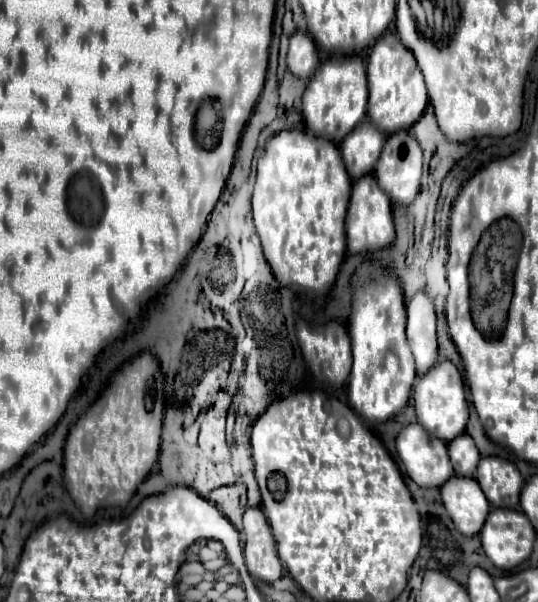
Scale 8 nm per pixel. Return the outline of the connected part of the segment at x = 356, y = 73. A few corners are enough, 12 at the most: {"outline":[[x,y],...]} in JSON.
{"outline":[[333,57],[309,79],[309,133],[341,143],[365,119],[361,57]]}

